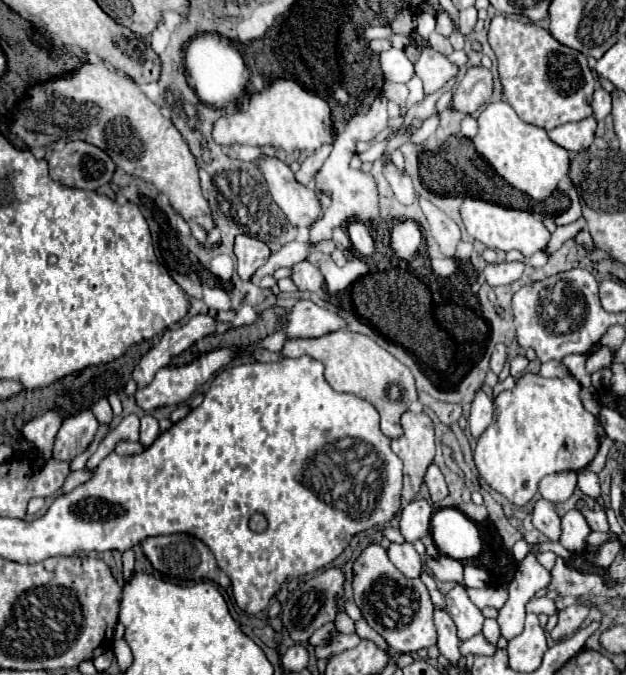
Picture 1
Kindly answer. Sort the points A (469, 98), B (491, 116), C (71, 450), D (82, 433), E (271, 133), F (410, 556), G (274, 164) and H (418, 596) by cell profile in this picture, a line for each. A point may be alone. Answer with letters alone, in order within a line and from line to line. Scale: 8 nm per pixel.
A
B
C D
E
F
G
H

